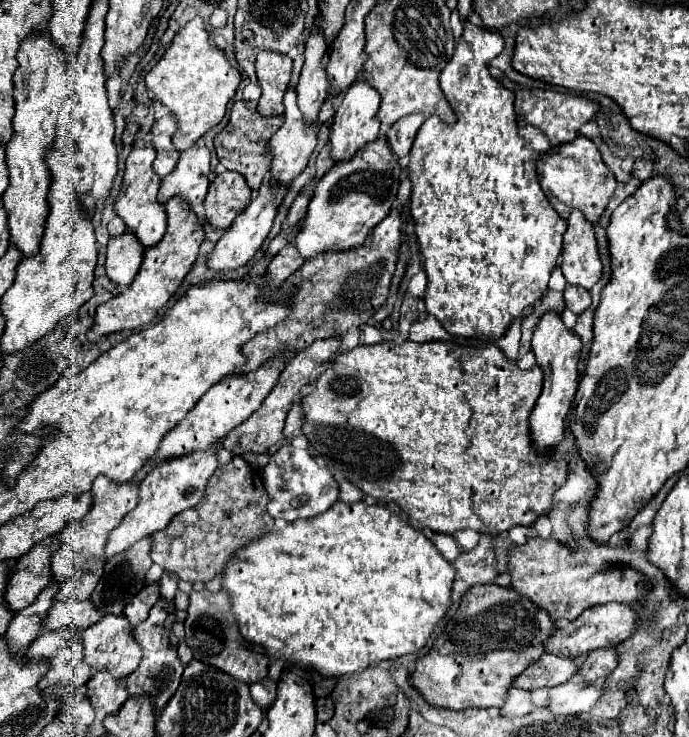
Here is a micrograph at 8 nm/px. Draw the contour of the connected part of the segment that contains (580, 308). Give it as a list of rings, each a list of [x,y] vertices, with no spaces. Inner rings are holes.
[[[567,285],[563,291],[563,297],[565,297],[565,307],[569,307],[577,315],[583,313],[591,305],[591,293],[583,287]]]

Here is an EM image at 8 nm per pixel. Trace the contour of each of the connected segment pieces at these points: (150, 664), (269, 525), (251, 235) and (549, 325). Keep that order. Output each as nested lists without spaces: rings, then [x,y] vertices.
[[[157,601],[157,605],[149,611],[149,617],[135,627],[135,641],[143,647],[143,659],[139,663],[139,667],[125,679],[125,685],[129,689],[129,695],[141,695],[141,693],[151,693],[155,697],[155,705],[157,705],[157,713],[163,711],[163,707],[167,705],[167,701],[171,699],[171,695],[177,691],[179,683],[181,683],[181,675],[185,665],[181,663],[179,655],[177,655],[177,647],[171,645],[169,637],[165,635],[165,621],[171,615],[171,607],[167,601]]]
[[[235,455],[233,461],[221,465],[213,477],[207,483],[203,501],[195,509],[187,509],[179,513],[179,517],[173,517],[167,529],[161,529],[153,535],[153,549],[151,559],[161,565],[165,571],[175,573],[179,579],[195,583],[195,581],[209,581],[217,573],[223,571],[225,561],[231,553],[235,553],[239,547],[247,545],[247,541],[261,537],[263,533],[273,529],[273,517],[267,513],[267,491],[263,489],[263,481],[259,471],[253,471],[249,463],[245,463],[243,457]]]
[[[271,181],[263,183],[259,187],[259,195],[251,201],[251,205],[233,221],[233,225],[227,229],[227,233],[217,241],[217,249],[213,253],[213,257],[207,261],[207,265],[215,271],[227,271],[227,269],[237,269],[241,265],[245,265],[255,253],[257,249],[261,247],[261,243],[267,239],[269,231],[271,231],[271,225],[277,217],[277,203],[275,203],[275,197],[281,189],[275,189],[275,185],[271,185]]]
[[[547,311],[533,333],[533,353],[537,357],[537,365],[543,367],[545,371],[545,381],[543,381],[543,391],[541,397],[537,399],[537,405],[531,413],[531,433],[533,433],[533,445],[537,445],[539,451],[545,449],[555,449],[563,437],[565,431],[565,417],[569,413],[569,407],[573,403],[577,385],[579,385],[579,357],[581,357],[581,337],[565,327],[563,319],[555,311]]]

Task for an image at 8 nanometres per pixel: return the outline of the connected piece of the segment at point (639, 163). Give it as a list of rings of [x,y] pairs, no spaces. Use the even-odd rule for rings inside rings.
[[[637,159],[635,165],[633,165],[633,171],[631,171],[637,179],[641,181],[647,181],[651,175],[653,175],[653,161],[645,161],[645,159]]]

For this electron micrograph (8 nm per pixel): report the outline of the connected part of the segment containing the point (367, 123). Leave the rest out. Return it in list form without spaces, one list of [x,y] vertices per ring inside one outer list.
[[[361,77],[355,81],[355,85],[351,85],[339,107],[337,113],[333,117],[333,131],[331,131],[331,145],[333,145],[333,161],[345,161],[351,159],[365,143],[373,141],[379,135],[379,119],[375,117],[377,109],[379,109],[379,93],[377,89],[371,89],[371,85],[367,85],[367,81],[363,81]]]

